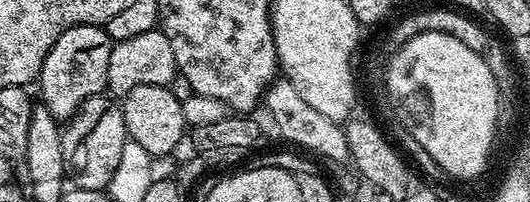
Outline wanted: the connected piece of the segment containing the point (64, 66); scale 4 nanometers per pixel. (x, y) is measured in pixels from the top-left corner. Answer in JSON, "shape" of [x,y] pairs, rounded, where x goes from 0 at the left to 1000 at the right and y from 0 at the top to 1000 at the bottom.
{"shape":[[[138,129],[98,218],[79,351],[72,361],[68,426],[79,441],[77,520],[87,525],[102,584],[138,584],[164,495],[187,480],[200,446],[209,223],[192,129]]]}

